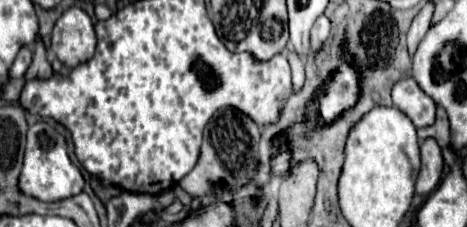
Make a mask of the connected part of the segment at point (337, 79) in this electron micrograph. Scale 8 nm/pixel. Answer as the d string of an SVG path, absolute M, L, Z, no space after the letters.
M342 62L340 68L332 74L332 82L326 84L326 92L320 94L320 120L332 122L342 112L352 108L358 100L358 72L352 64Z

